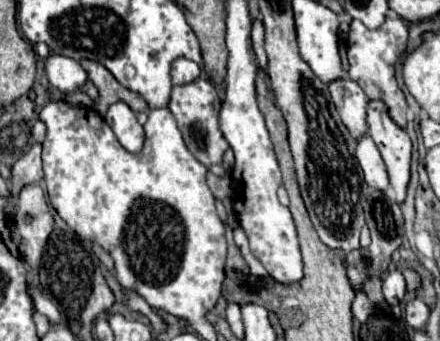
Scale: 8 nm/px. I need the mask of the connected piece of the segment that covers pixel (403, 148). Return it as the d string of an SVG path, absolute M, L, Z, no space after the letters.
M380 99L368 103L368 133L372 135L376 147L382 153L386 163L389 185L386 197L396 197L396 203L402 203L406 197L406 185L410 181L410 155L412 143L408 133L398 127Z

